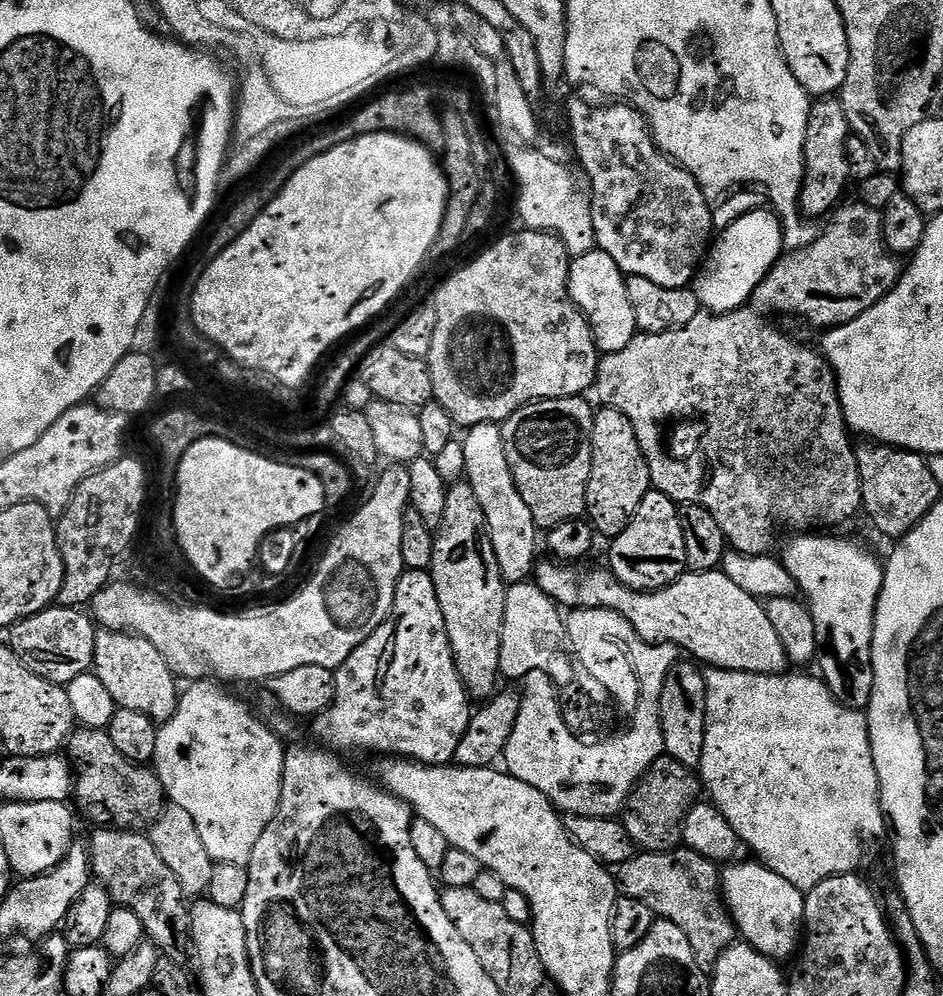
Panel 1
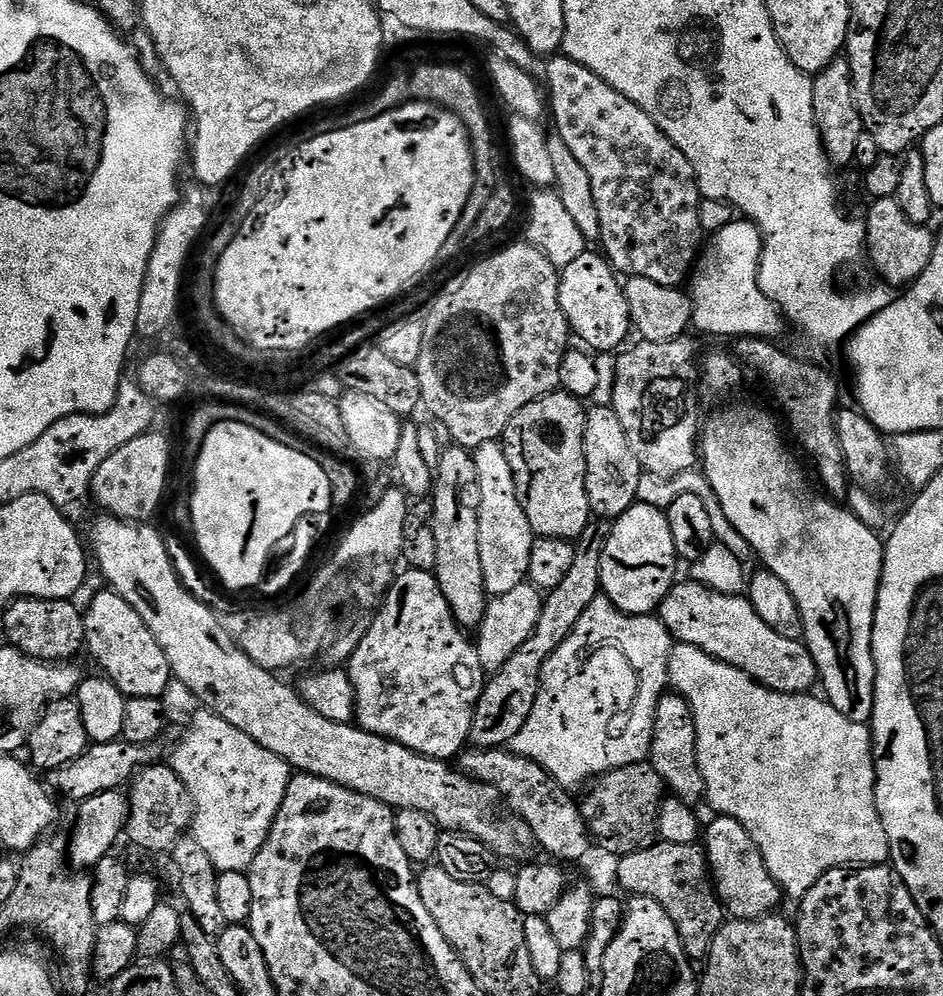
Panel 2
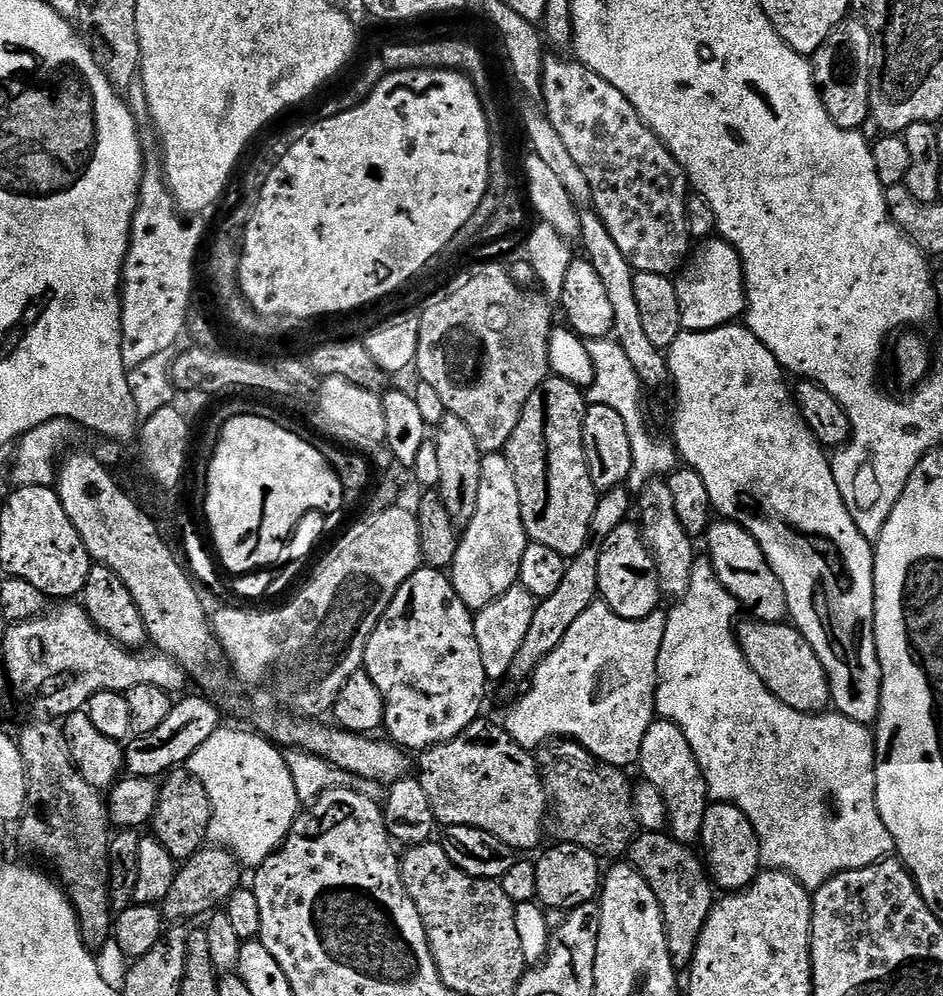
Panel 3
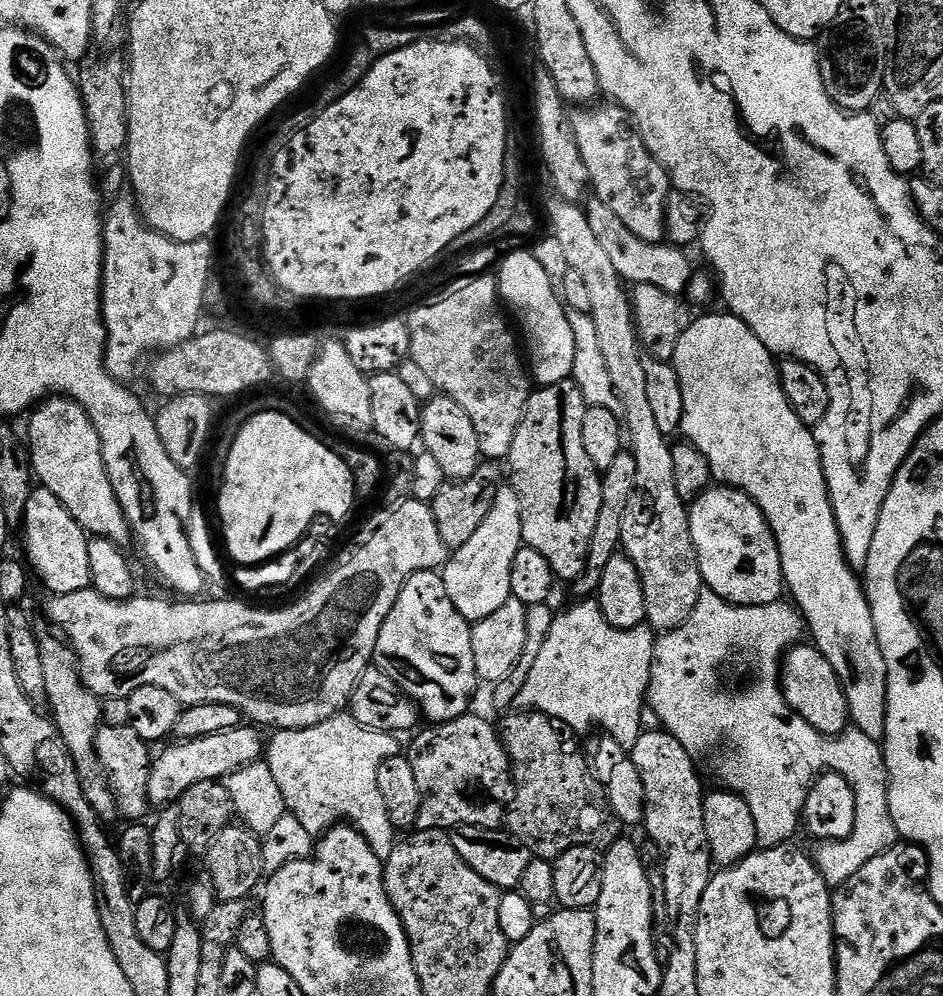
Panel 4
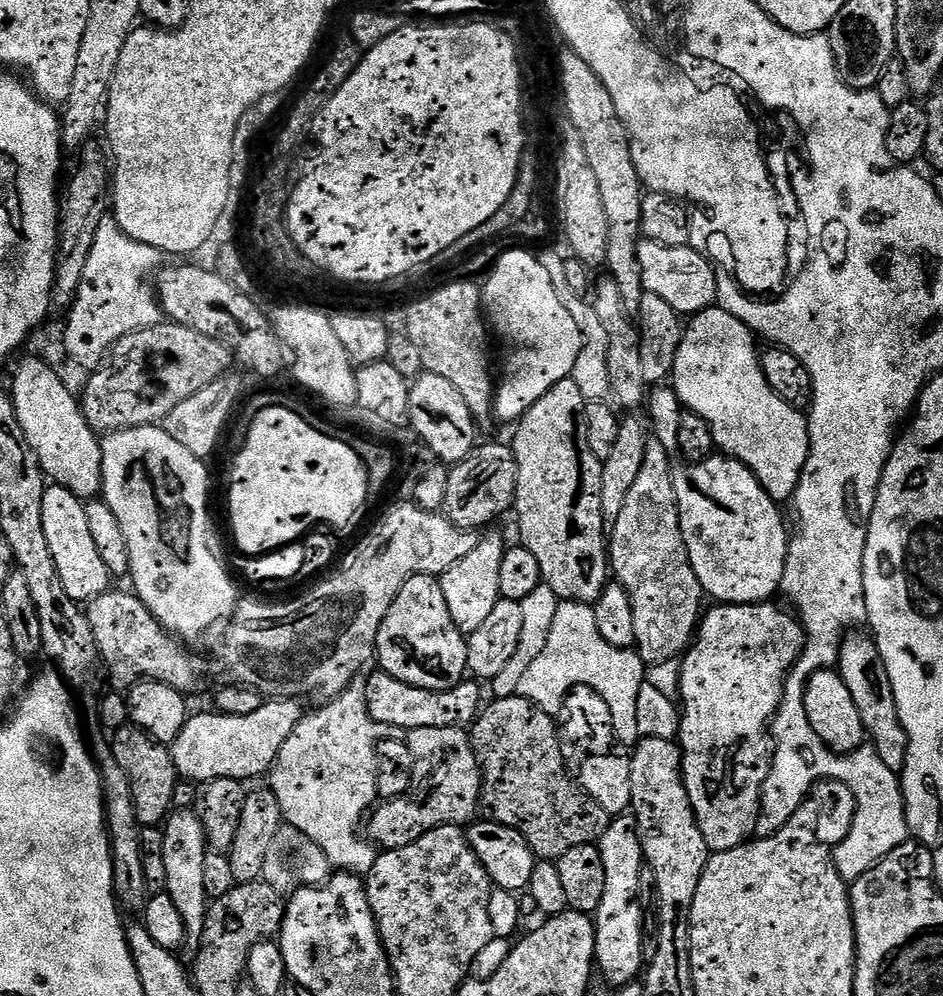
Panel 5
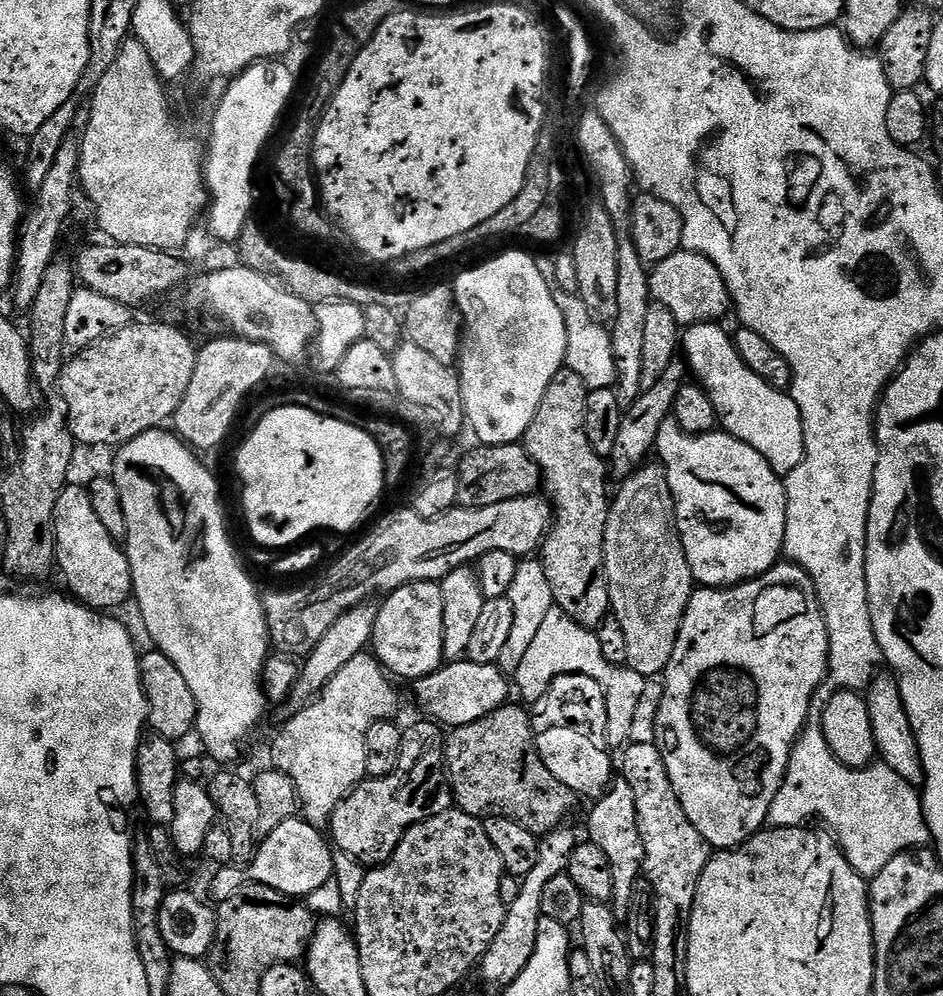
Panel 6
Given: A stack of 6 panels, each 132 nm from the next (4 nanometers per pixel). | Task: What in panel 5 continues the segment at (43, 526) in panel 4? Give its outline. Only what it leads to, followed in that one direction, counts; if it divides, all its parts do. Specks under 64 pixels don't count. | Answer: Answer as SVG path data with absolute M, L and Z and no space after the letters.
M61 484L45 487L42 498L42 526L46 530L46 542L50 546L50 554L54 554L54 566L58 566L58 574L62 577L62 586L66 586L66 594L78 602L87 602L98 598L109 591L114 577L109 572L106 562L102 562L98 550L94 547L94 538L86 523L85 501L80 500Z

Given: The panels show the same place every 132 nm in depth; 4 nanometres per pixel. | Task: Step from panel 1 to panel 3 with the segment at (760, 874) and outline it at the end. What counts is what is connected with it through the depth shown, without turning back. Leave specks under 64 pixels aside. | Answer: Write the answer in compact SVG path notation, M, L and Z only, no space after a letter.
M719 802L709 803L702 818L698 844L699 847L704 847L702 856L706 861L706 872L711 883L717 889L724 888L720 890L725 893L731 894L747 888L762 871L760 847L754 834L754 826L750 826L750 818L746 818L746 814L738 810L738 806Z

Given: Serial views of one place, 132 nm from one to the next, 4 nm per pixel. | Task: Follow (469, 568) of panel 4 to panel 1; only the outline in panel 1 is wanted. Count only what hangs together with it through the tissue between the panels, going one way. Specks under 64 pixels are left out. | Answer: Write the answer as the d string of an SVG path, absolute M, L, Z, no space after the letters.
M479 424L463 433L462 443L466 454L464 474L467 484L474 490L474 498L478 498L478 506L482 506L502 578L509 585L523 584L533 575L538 563L538 529L534 514L530 514L530 506L522 502L522 494L518 494L518 486L510 474L510 462L506 462L506 446L500 429L501 425L498 424Z

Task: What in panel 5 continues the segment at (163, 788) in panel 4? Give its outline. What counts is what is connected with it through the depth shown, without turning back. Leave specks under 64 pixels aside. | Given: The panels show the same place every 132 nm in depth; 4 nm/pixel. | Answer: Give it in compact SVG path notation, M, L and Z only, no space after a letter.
M269 699L254 714L222 714L215 710L189 715L186 726L182 726L182 734L170 746L172 764L176 768L177 777L188 782L203 782L214 778L234 778L241 782L249 782L255 776L263 777L272 763L278 758L278 750L286 746L286 738L294 734L294 726L306 715L299 699L278 700Z

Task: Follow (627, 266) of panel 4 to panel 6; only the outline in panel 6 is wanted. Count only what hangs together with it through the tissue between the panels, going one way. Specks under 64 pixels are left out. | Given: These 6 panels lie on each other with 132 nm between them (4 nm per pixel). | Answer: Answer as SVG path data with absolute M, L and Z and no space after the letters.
M681 250L670 254L670 258L654 265L648 281L652 300L670 310L676 323L681 326L715 324L723 321L723 316L733 307L732 295L728 293L728 287L718 266L714 266L710 258L697 252Z

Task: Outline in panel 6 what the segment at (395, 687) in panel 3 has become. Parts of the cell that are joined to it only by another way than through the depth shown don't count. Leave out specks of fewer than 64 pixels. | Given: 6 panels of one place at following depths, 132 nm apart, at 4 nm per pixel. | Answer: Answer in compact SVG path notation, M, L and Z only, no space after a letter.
M413 580L387 593L376 610L371 651L393 677L415 682L445 663L442 650L442 590L435 580Z

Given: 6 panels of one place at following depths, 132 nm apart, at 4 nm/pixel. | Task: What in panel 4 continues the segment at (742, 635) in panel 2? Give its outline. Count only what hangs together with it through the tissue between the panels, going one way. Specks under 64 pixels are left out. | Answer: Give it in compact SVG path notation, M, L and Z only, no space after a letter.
M801 642L788 649L782 657L778 668L780 688L784 692L786 702L814 730L823 736L842 736L849 731L848 703L842 682L838 674L834 674L834 666L826 662L826 658L815 646L808 642Z

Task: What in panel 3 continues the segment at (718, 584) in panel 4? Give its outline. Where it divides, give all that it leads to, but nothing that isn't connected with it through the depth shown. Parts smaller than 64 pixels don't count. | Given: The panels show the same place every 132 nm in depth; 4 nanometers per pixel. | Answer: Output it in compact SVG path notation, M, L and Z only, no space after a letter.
M717 519L710 525L706 533L708 540L707 555L718 574L720 584L734 594L737 605L741 609L749 608L755 619L762 624L783 624L789 619L786 590L782 590L782 582L778 582L778 574L770 570L770 562L766 562L766 554L762 554L762 546L754 542L751 534L737 524L735 520Z

